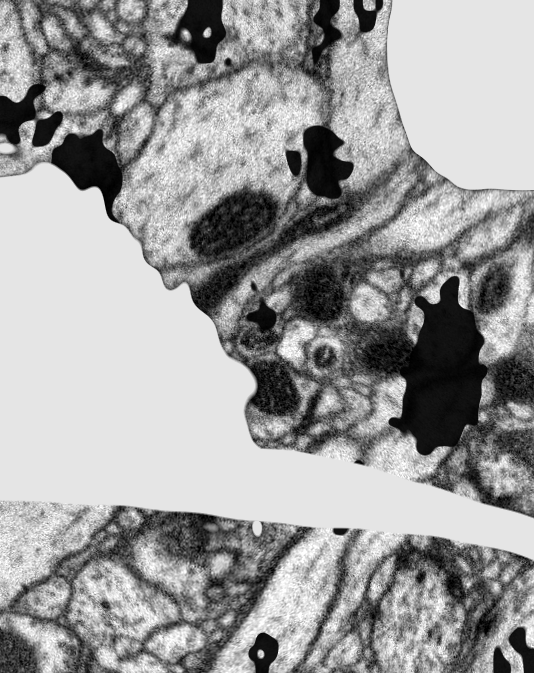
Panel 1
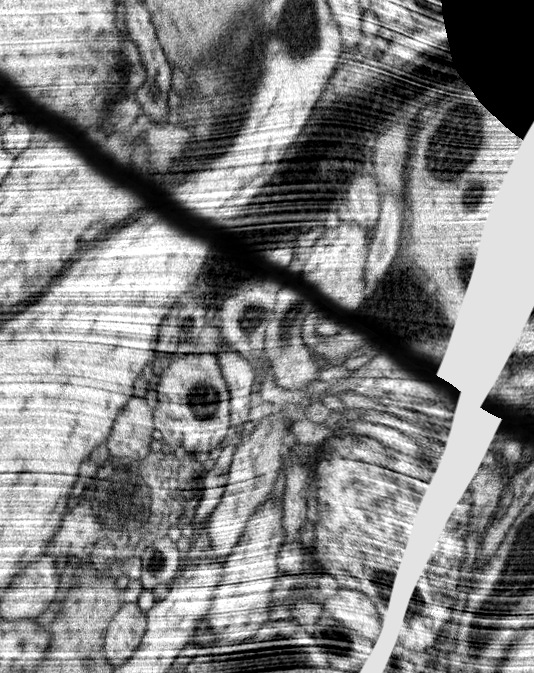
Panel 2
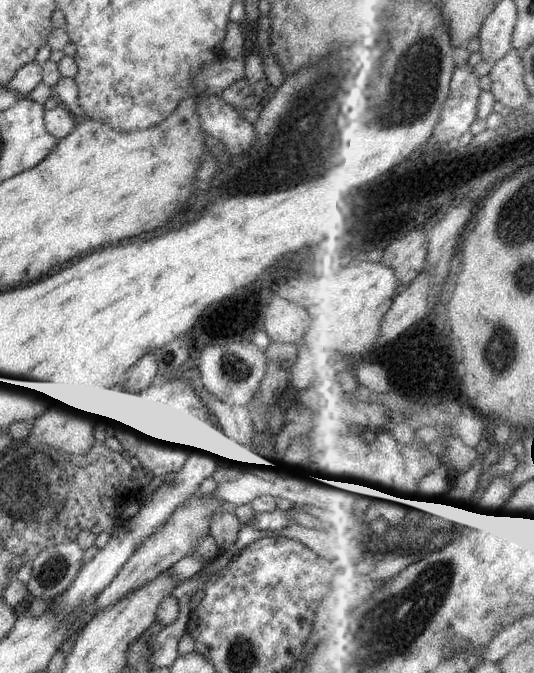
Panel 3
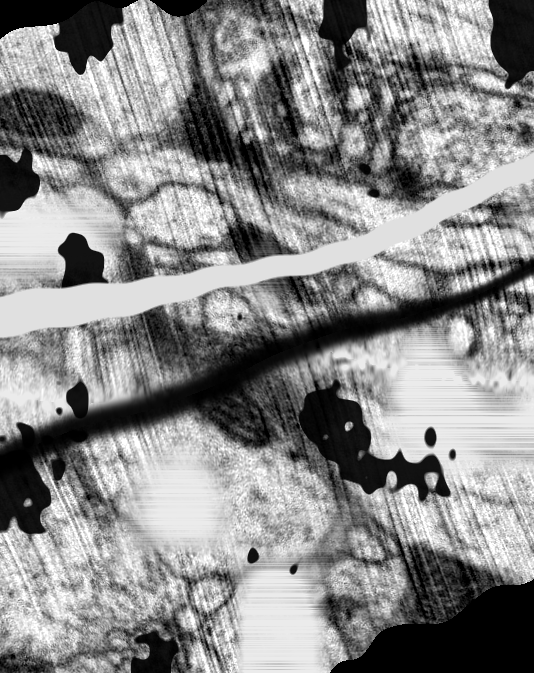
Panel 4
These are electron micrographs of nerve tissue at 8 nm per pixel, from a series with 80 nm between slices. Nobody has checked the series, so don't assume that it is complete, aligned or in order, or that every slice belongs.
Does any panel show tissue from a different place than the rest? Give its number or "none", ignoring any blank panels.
none

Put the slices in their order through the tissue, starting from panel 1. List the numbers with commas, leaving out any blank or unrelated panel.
1, 4, 2, 3

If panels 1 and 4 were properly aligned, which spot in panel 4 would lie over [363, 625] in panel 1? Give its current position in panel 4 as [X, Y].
[506, 215]

